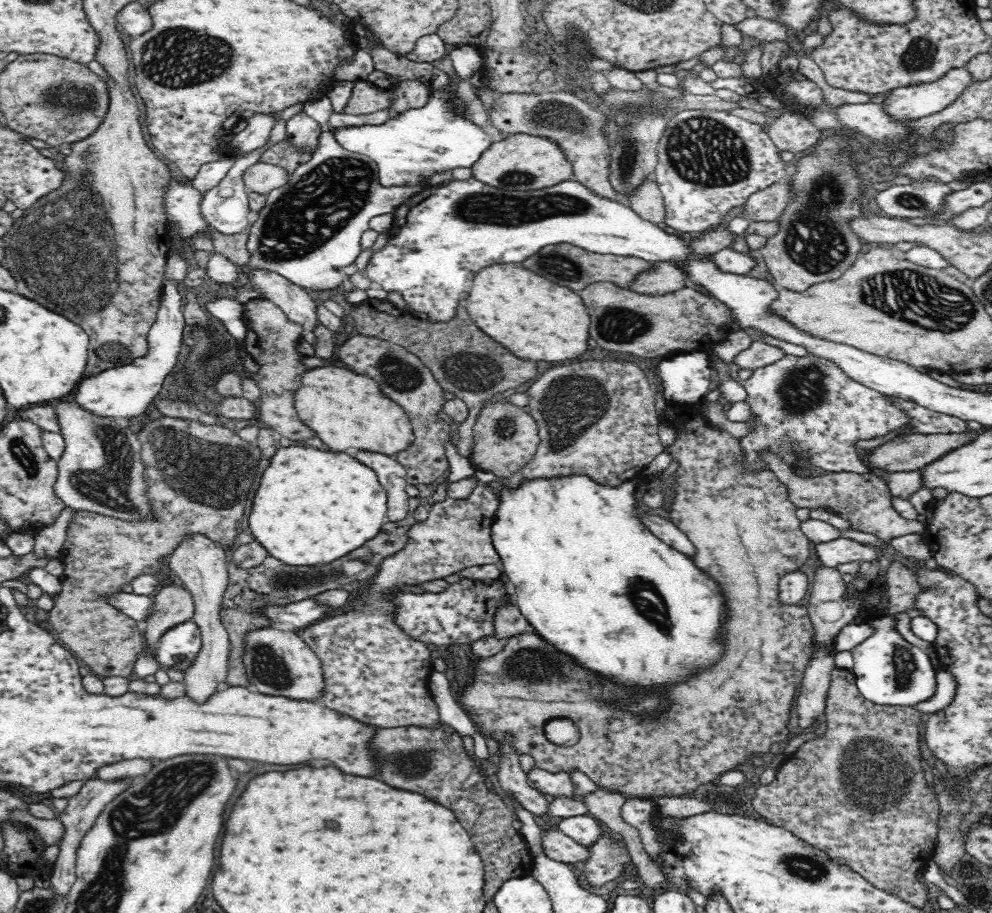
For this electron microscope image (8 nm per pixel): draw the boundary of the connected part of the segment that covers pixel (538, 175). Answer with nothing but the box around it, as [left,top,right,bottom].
[472,134,574,192]

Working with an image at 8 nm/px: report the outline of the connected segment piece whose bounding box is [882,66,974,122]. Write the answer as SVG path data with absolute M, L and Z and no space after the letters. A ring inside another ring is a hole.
M966 66L952 68L934 82L926 82L926 84L918 84L918 86L904 86L894 92L888 92L886 98L882 100L882 108L884 108L884 114L888 114L892 120L898 120L898 122L922 120L922 118L934 116L934 114L942 112L944 108L948 108L950 104L954 104L972 82L974 82L972 74L966 70Z

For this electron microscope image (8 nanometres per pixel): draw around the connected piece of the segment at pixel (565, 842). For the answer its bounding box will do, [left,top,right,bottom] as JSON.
[542,824,590,866]

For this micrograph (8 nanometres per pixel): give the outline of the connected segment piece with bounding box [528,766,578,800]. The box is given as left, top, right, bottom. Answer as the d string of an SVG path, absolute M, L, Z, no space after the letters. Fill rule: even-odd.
M532 768L530 772L528 772L528 780L530 780L530 784L536 788L536 790L540 790L544 796L546 794L550 794L550 796L566 796L566 798L576 798L574 796L574 792L578 792L576 790L576 784L572 782L572 778L570 778L570 774L566 774L566 772L560 772L560 774L552 774L552 772L546 772L546 770L542 770L542 768Z

